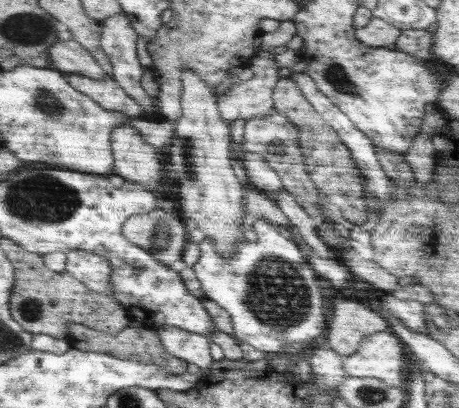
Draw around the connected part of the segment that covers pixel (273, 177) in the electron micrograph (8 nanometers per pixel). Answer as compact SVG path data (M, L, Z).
M245 152L243 165L252 186L264 190L268 195L284 189L278 173L267 164L260 153Z

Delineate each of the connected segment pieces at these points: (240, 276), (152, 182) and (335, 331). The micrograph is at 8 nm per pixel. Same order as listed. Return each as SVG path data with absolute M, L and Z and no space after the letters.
M264 219L256 220L251 230L256 234L256 240L238 243L235 253L227 261L215 247L215 240L204 236L199 243L200 257L192 268L200 281L204 297L216 302L230 315L234 328L233 336L230 337L238 344L254 346L272 356L282 350L286 343L304 343L304 340L312 340L324 332L326 328L324 298L316 274L308 266L304 254L294 242L286 240L278 232L278 227L274 223L268 223Z
M128 118L112 132L112 151L115 160L112 174L156 192L162 177L158 151L144 141Z
M342 300L332 306L326 346L338 354L350 356L357 352L367 337L389 331L389 322L368 304Z

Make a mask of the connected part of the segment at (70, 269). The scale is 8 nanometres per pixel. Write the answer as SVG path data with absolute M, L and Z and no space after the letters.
M72 249L65 253L67 256L65 271L73 275L80 282L85 283L90 290L99 293L113 295L110 281L112 281L112 264L102 255L82 250Z

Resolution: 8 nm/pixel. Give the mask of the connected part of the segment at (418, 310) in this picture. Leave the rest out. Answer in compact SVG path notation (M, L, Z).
M391 293L384 294L382 309L388 311L392 317L400 319L400 322L408 329L429 336L426 330L426 319L424 314L424 303L416 300L398 300Z

